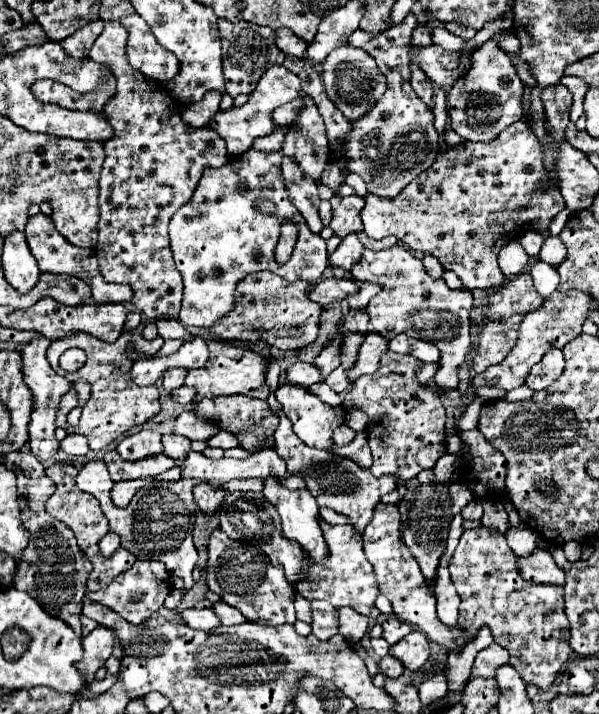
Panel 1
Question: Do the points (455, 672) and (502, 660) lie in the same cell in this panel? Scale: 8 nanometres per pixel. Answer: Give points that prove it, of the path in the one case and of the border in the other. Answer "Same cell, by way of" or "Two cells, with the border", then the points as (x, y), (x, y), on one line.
Two cells, with the border (471, 677), (470, 674), (476, 656), (478, 655), (478, 652), (481, 652), (482, 650), (484, 650), (484, 648), (487, 648), (490, 644), (494, 643)

